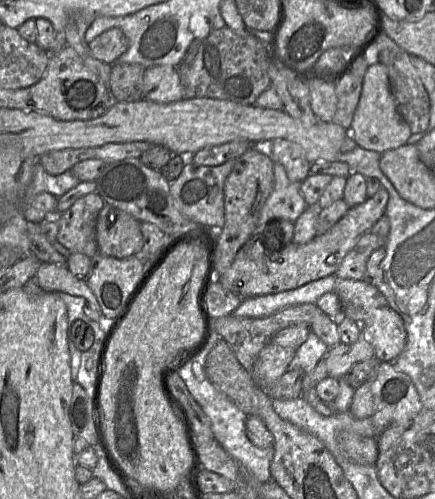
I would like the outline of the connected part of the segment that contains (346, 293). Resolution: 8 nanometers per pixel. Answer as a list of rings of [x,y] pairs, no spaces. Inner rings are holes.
[[[337,278],[334,291],[340,299],[343,315],[359,324],[375,309],[388,306],[378,288],[363,280]]]

